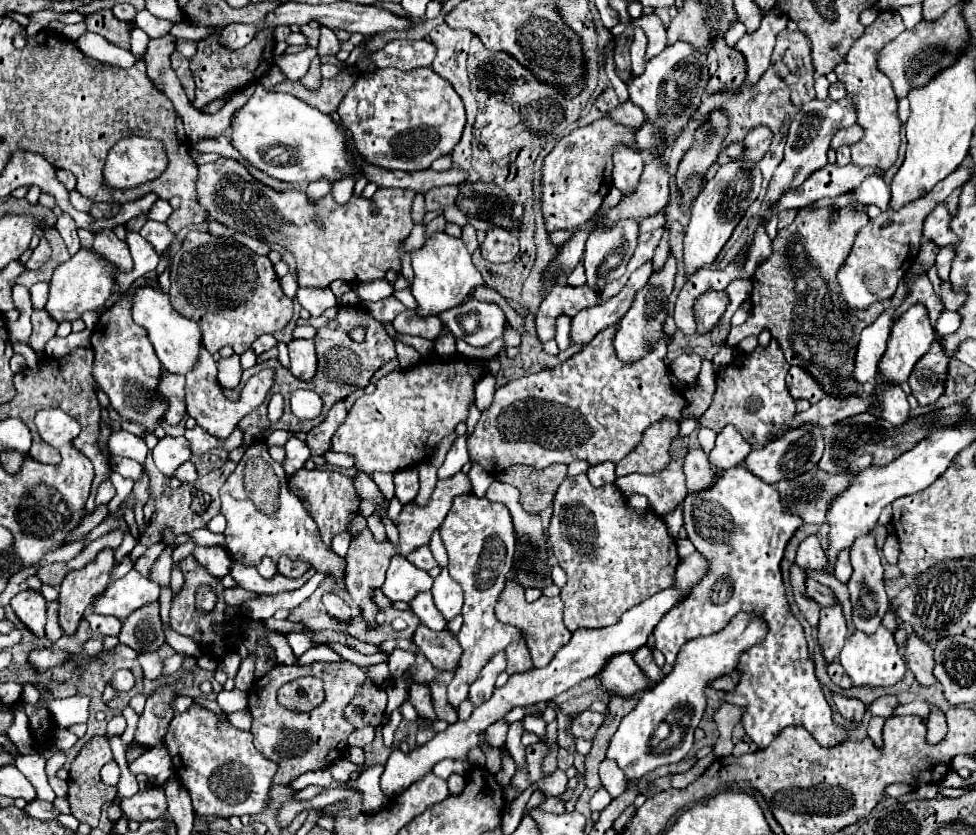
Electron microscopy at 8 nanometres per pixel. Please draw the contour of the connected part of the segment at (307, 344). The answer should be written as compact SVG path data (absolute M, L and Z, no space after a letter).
M294 339L288 343L290 349L290 373L298 379L312 381L316 375L316 353L314 353L314 341L310 339Z

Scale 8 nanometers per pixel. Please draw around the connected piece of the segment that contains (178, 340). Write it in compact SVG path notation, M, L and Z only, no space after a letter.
M138 289L134 295L134 305L132 305L132 318L140 327L148 331L150 343L156 349L156 355L164 369L168 373L180 373L186 375L192 371L200 357L200 347L202 347L202 333L200 327L196 327L196 321L186 319L184 315L176 313L168 301L168 295L164 295L158 289Z

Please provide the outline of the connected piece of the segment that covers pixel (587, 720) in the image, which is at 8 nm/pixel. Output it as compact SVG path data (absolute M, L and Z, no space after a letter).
M582 711L572 719L572 735L592 741L602 723L604 723L604 715L602 713Z

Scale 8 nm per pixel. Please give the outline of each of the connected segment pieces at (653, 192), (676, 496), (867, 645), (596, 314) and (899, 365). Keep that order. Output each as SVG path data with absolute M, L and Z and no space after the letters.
M654 157L650 163L644 165L644 173L634 195L622 197L622 201L616 207L604 209L596 219L606 221L628 217L644 219L658 213L668 203L668 195L670 195L670 175L666 171L664 161L660 161L660 157Z
M686 447L672 449L670 463L660 473L650 473L650 475L632 473L626 477L618 477L614 483L624 495L630 493L646 495L648 505L654 511L660 509L660 517L664 517L666 513L674 511L678 505L682 505L684 497L688 495L688 489L684 485L684 471L682 471L686 451L688 451Z
M880 625L880 629L874 635L866 635L862 631L856 631L848 637L842 653L840 653L840 665L844 667L846 675L852 679L854 687L892 687L900 679L904 679L906 663L898 651L898 645L894 641L894 635Z
M646 261L646 265L642 265L630 275L626 287L616 297L612 297L610 301L602 305L594 305L594 307L588 307L576 313L572 317L572 341L570 343L586 345L596 337L596 333L618 323L620 317L630 309L636 291L648 283L650 275L652 275L652 261Z
M922 305L910 307L896 325L892 325L892 339L878 365L878 375L884 381L904 383L916 361L930 351L934 343L934 329L928 321L928 311Z

